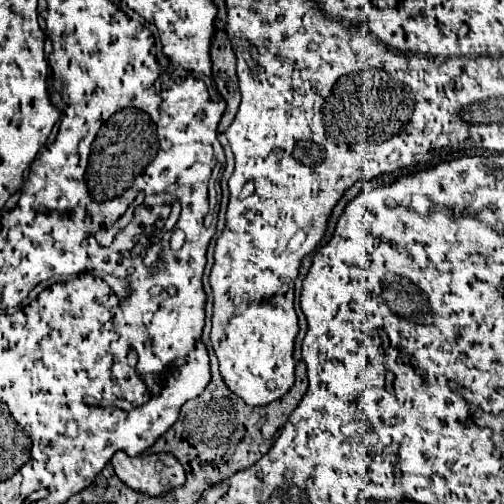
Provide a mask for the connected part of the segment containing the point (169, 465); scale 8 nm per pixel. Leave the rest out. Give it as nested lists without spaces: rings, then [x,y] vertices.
[[[117,451],[111,465],[125,485],[147,495],[163,495],[185,483],[183,465],[171,453],[129,457],[125,451]]]

